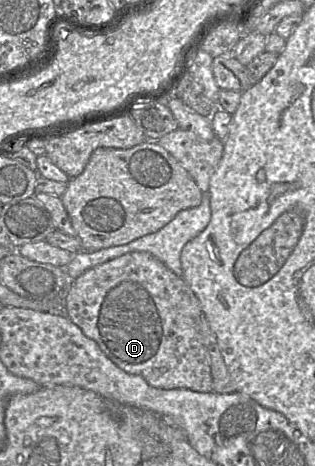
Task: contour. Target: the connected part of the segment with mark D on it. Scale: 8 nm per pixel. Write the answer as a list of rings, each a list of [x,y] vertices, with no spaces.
[[[144,251],[126,253],[120,257],[107,261],[88,269],[76,279],[72,280],[65,288],[66,316],[78,325],[83,333],[94,340],[105,355],[121,369],[128,373],[142,376],[149,384],[159,388],[186,388],[199,392],[212,392],[213,380],[211,374],[210,355],[199,331],[203,317],[200,302],[183,277],[176,275],[162,261],[152,254]]]

